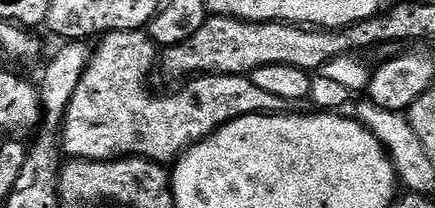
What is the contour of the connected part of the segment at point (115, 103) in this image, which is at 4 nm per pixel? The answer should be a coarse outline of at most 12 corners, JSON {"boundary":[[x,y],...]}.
{"boundary":[[143,29],[98,38],[63,116],[68,158],[171,163],[289,102],[250,76],[147,90]]}

